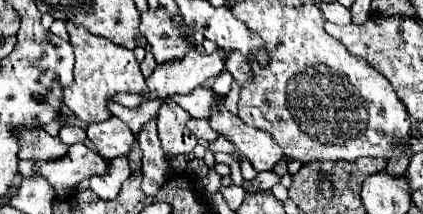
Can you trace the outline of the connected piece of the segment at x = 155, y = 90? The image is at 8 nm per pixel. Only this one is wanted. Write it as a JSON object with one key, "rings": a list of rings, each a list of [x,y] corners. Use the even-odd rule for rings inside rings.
{"rings":[[[216,47],[216,51],[214,53],[196,53],[196,51],[188,51],[186,55],[184,55],[184,59],[180,59],[180,61],[176,61],[176,65],[158,65],[156,69],[154,69],[154,73],[146,79],[148,81],[148,87],[150,87],[150,91],[148,91],[148,95],[146,97],[134,97],[134,95],[120,95],[118,99],[116,99],[116,103],[120,103],[120,105],[126,105],[126,107],[136,107],[136,105],[140,105],[142,101],[146,101],[146,99],[156,99],[156,97],[168,97],[168,95],[172,95],[172,93],[182,93],[182,95],[186,95],[186,93],[192,93],[196,87],[200,87],[200,85],[204,85],[206,81],[210,81],[212,77],[218,77],[222,71],[224,71],[224,63],[226,63],[226,51],[222,49],[222,47]]]}

